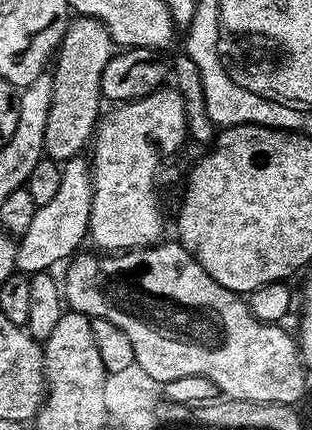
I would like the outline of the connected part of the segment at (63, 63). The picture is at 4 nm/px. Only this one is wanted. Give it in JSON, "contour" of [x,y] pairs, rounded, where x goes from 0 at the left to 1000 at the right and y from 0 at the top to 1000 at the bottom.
{"contour":[[[240,37],[218,49],[215,72],[170,137],[160,170],[170,242],[157,242],[157,281],[144,286],[138,356],[173,377],[199,381],[282,347],[324,272],[317,244],[337,237],[324,205],[327,167],[372,123],[372,102],[324,47]]]}

